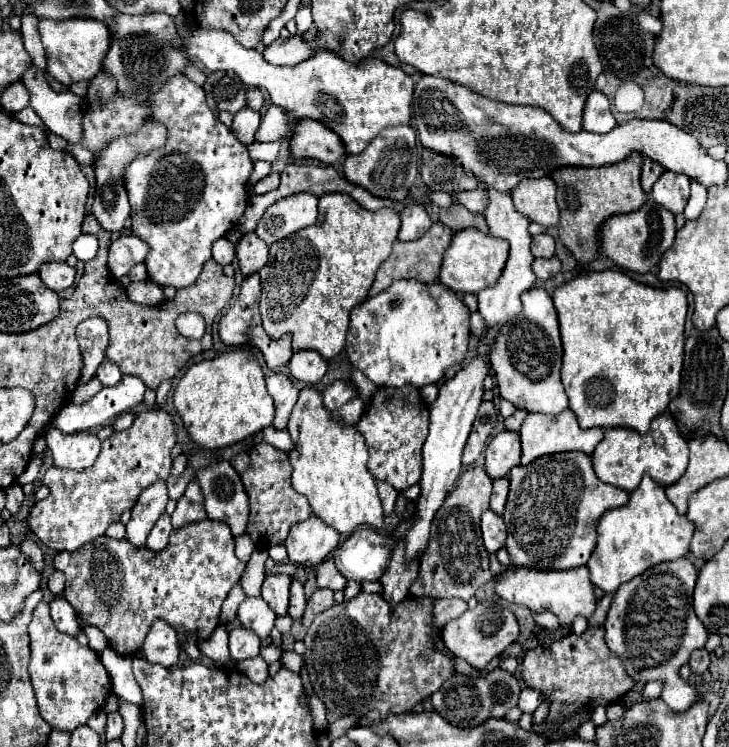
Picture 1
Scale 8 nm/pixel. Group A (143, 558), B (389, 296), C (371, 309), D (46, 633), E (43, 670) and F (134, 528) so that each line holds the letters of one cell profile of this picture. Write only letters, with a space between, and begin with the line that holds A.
A
B C
D E
F

